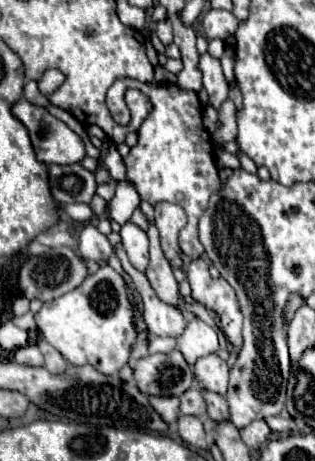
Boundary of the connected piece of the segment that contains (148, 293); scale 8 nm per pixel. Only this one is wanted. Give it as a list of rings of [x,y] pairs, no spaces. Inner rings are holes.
[[[120,243],[114,247],[114,251],[116,251],[116,257],[122,263],[122,269],[130,275],[132,283],[136,285],[138,293],[142,295],[144,321],[148,323],[150,333],[160,335],[160,337],[180,337],[184,327],[186,327],[186,317],[176,307],[172,307],[172,305],[158,299],[158,295],[150,287],[146,275],[132,267],[132,263],[128,261],[126,251],[124,251],[124,247]]]

